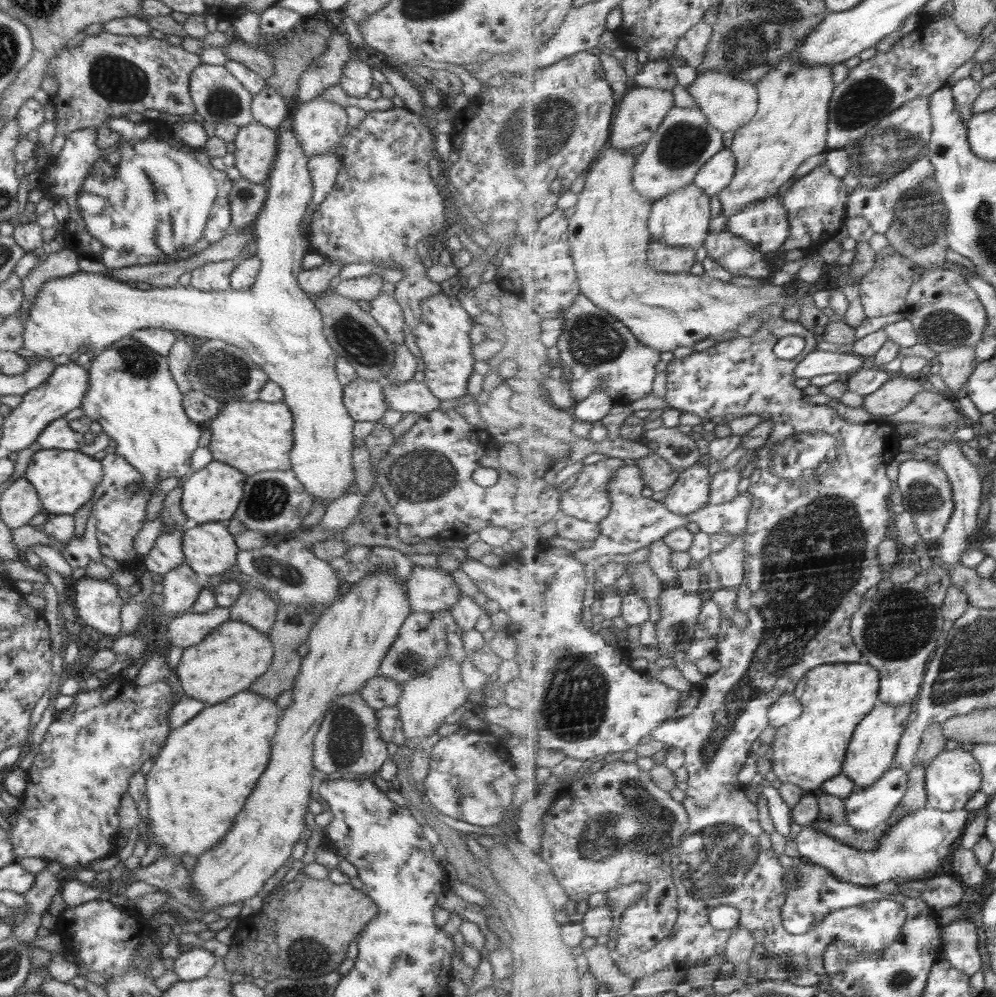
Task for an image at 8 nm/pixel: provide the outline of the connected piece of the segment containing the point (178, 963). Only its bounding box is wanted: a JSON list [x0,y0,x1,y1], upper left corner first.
[172,945,216,981]

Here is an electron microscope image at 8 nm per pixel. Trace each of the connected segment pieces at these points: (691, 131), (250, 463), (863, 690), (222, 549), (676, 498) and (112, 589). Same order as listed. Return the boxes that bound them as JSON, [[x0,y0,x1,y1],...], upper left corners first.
[[635,105,725,203],[206,402,293,476],[770,662,881,793],[181,522,239,579],[664,464,712,515],[74,576,124,637]]

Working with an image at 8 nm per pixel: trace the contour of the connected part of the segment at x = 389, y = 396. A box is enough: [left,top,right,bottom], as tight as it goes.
[378,376,440,413]

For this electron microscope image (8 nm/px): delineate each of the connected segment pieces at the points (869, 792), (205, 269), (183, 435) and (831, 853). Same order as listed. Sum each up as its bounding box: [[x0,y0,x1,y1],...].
[[846,764,910,831],[190,260,237,291],[81,335,203,493],[797,806,970,887]]

